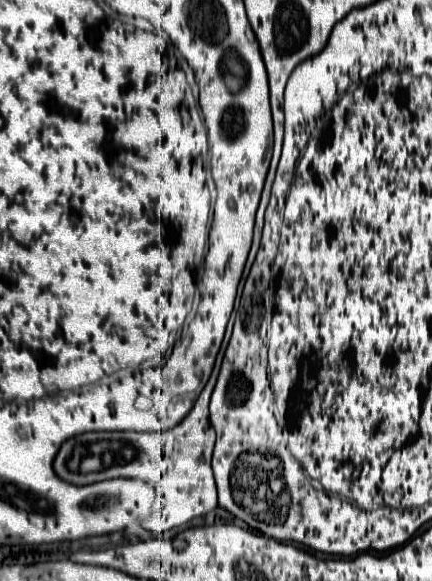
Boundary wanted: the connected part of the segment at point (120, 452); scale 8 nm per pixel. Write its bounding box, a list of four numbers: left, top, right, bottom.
[54,389,216,532]

